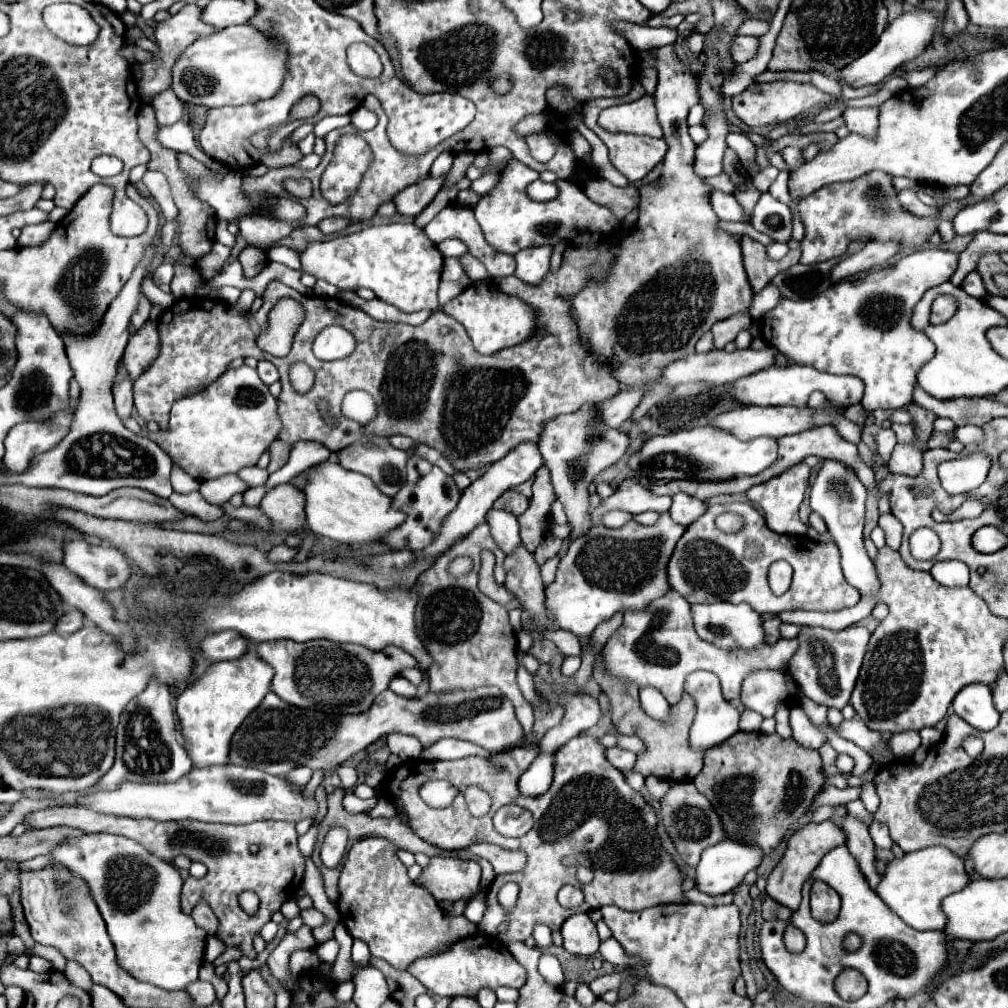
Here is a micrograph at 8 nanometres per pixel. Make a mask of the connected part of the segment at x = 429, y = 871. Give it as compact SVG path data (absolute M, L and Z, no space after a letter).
M435 856L419 880L439 902L469 900L479 892L481 866L475 860Z

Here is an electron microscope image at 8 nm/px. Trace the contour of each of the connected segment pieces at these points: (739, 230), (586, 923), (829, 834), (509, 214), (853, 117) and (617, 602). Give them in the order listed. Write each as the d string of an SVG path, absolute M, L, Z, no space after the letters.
M721 222L721 228L723 228L725 232L737 234L737 236L748 235L755 240L759 240L761 244L771 244L771 242L773 242L769 236L755 231L750 223Z
M573 914L565 920L563 928L563 948L577 952L579 956L593 956L599 950L597 928L587 914Z
M825 820L825 822L819 822L819 824L807 824L805 828L795 832L789 840L785 856L781 858L781 862L775 866L775 870L771 872L771 876L767 880L767 894L775 902L779 902L779 904L783 904L791 910L797 910L799 904L801 904L801 888L811 878L811 872L817 868L821 858L831 848L841 846L841 844L845 844L845 832L837 824L833 824L831 820Z
M511 160L509 166L501 172L497 186L485 194L479 204L473 208L475 218L481 224L483 236L497 252L505 252L515 256L523 248L531 246L555 246L565 240L573 248L595 248L605 236L611 236L619 220L611 214L609 208L591 202L583 190L569 180L557 180L559 194L549 202L535 202L527 196L525 188L529 182L537 180L539 174L529 166Z
M863 106L863 108L847 108L843 112L845 124L851 132L861 134L865 138L877 136L879 126L879 106Z
M663 512L653 526L631 520L613 530L599 524L575 538L559 562L555 582L545 588L547 610L555 616L555 624L579 638L589 638L601 622L617 612L645 610L649 602L665 596L671 590L667 562L685 530L671 520L669 512Z

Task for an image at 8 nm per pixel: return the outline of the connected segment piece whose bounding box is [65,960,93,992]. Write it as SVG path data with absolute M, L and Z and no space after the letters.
M67 960L67 966L65 966L65 976L79 988L83 988L85 992L91 992L91 976L89 972L79 964L79 962L73 962L73 960Z

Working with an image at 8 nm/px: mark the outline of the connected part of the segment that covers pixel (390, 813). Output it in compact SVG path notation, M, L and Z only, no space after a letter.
M379 798L377 806L373 810L369 810L367 814L373 816L373 818L393 818L397 812L395 812L395 808L393 808L389 798Z

